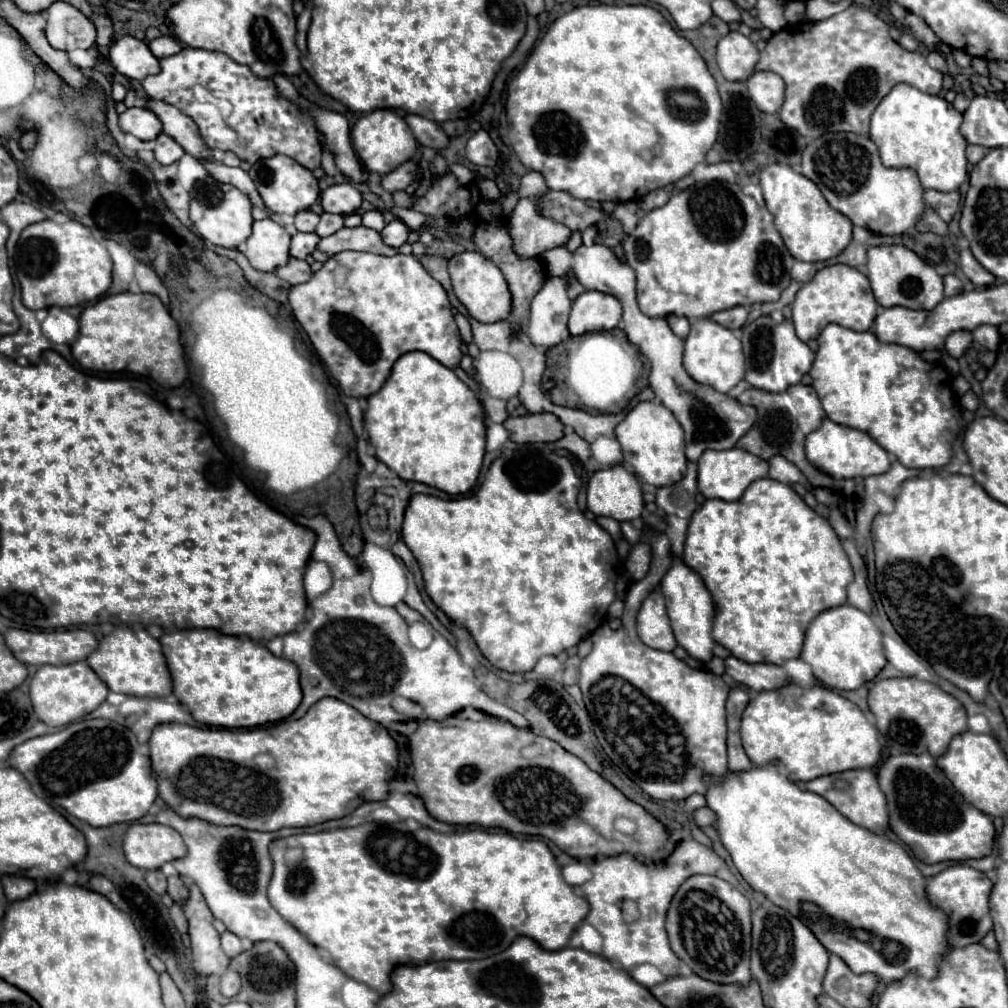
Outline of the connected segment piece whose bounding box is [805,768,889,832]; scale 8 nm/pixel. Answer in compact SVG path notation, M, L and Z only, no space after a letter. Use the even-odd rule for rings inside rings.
M865 768L865 770L849 770L849 772L839 772L839 774L829 774L829 776L815 778L815 780L805 784L805 790L823 796L845 818L849 818L857 826L863 826L863 828L867 828L871 832L885 832L885 830L889 830L887 802L883 798L883 792L879 790L877 776L869 768Z

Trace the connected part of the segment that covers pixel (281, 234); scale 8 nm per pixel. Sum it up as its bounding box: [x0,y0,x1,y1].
[243,218,291,272]

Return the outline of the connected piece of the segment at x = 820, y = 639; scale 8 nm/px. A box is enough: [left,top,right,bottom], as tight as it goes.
[801,606,887,690]

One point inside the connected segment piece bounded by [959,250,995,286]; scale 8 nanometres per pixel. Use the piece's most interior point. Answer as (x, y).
(971, 268)

